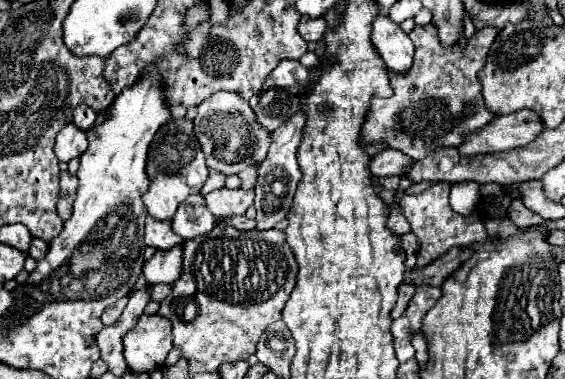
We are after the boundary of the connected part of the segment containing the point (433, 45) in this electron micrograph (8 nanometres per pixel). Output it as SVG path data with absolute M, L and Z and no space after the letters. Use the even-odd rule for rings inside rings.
M434 22L414 26L410 32L410 40L414 42L412 70L408 70L408 74L392 74L392 70L388 70L394 94L390 98L372 98L362 124L360 144L384 142L388 148L399 150L418 161L437 147L460 146L468 134L484 128L494 114L484 106L478 72L484 68L488 50L498 32L500 30L496 28L476 30L464 48L458 42L452 48L444 48L436 36ZM426 128L438 128L438 146L430 145L434 140Z

